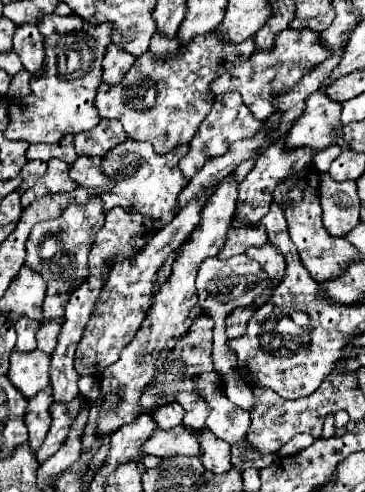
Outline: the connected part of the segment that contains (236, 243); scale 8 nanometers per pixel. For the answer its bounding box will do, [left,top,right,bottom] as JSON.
[218,226,266,260]

